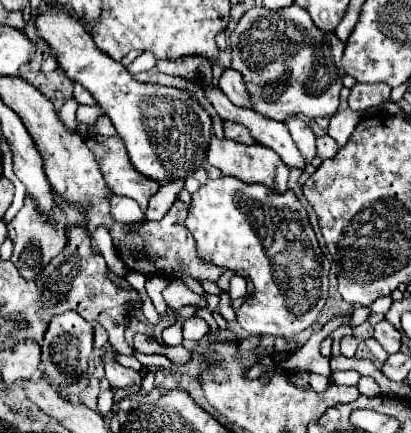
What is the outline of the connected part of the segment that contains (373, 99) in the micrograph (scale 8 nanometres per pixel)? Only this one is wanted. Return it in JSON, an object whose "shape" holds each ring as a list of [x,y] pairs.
{"shape":[[[356,83],[350,89],[348,105],[354,111],[366,111],[388,99],[390,99],[390,87],[386,83]]]}

